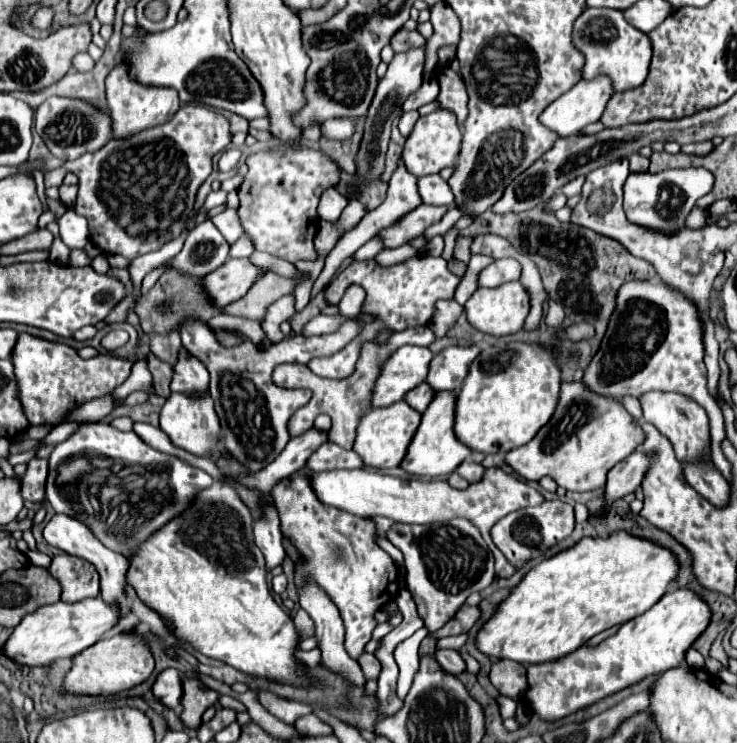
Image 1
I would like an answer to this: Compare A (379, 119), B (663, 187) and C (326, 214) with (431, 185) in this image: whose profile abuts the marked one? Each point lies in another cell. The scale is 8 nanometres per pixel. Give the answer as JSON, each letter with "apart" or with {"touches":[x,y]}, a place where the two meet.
{"A":"apart","B":"apart","C":"apart"}

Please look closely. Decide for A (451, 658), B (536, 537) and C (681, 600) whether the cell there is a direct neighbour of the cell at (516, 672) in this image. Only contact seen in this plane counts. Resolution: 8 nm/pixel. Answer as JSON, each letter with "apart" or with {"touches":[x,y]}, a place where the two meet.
{"A":"apart","B":"apart","C":{"touches":[526,683]}}

